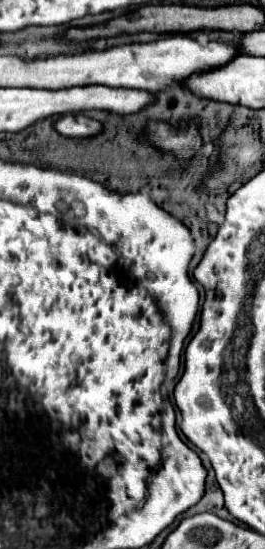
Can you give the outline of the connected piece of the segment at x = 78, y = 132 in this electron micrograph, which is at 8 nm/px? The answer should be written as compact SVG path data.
M77 113L77 115L63 115L55 123L55 129L65 137L95 137L103 131L103 125L95 119Z

